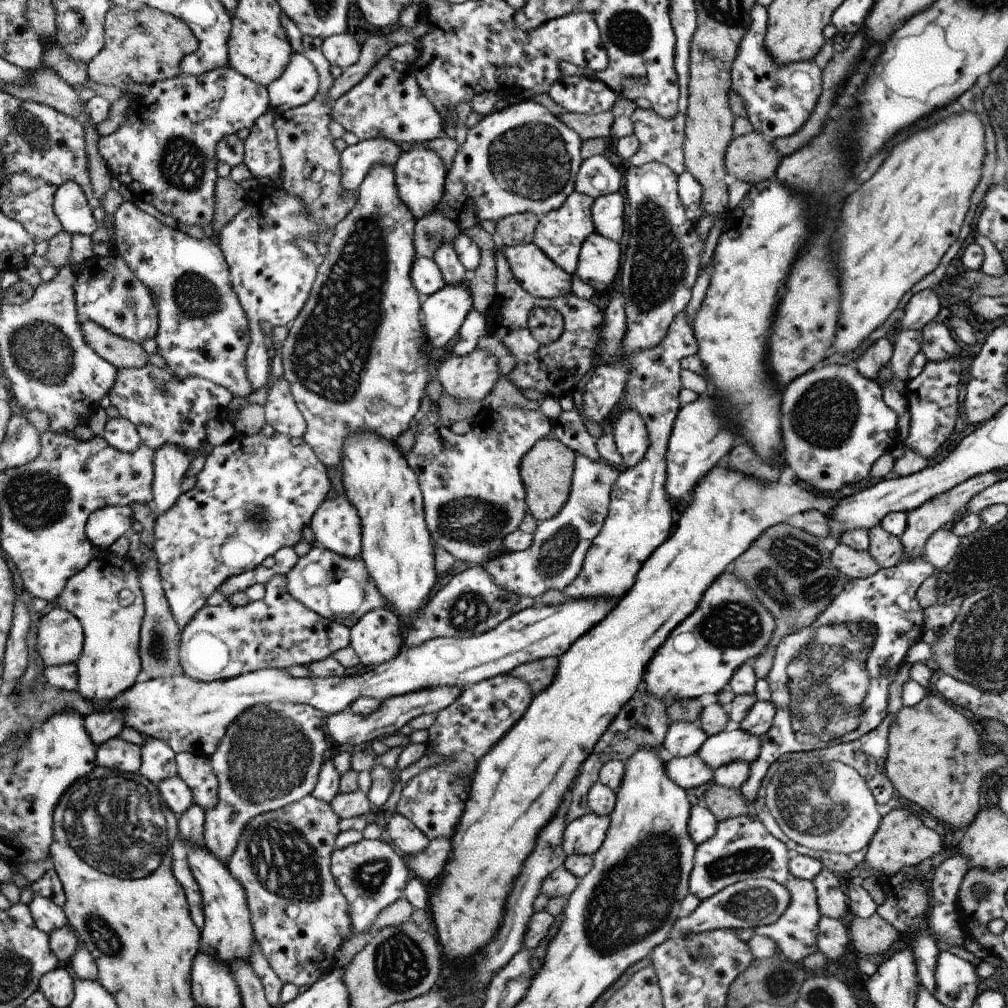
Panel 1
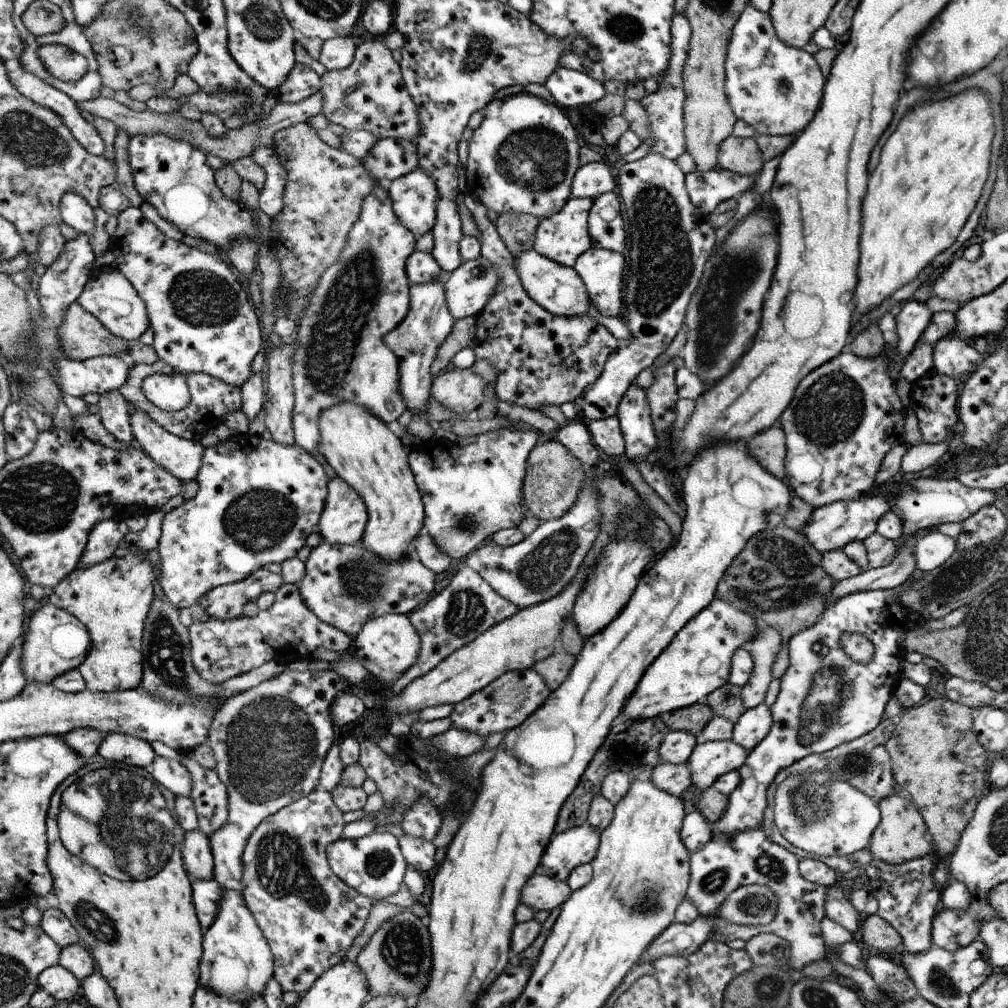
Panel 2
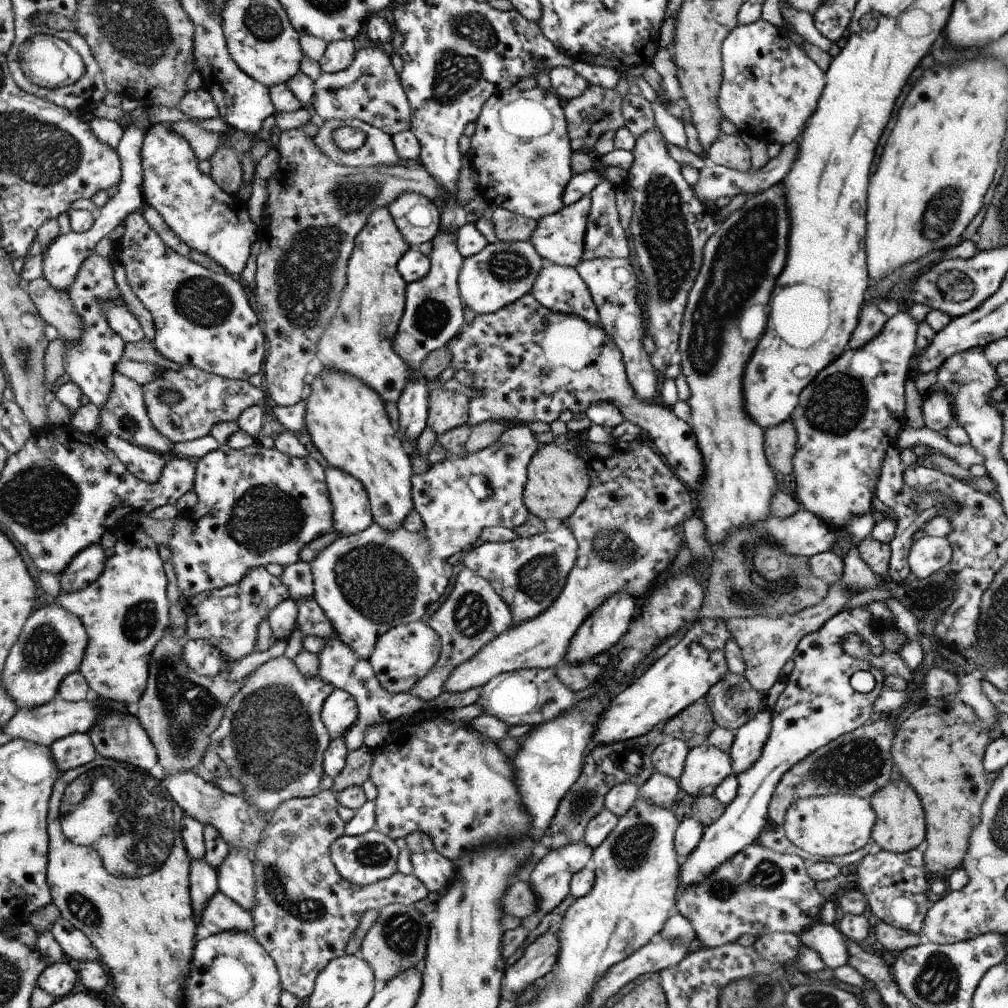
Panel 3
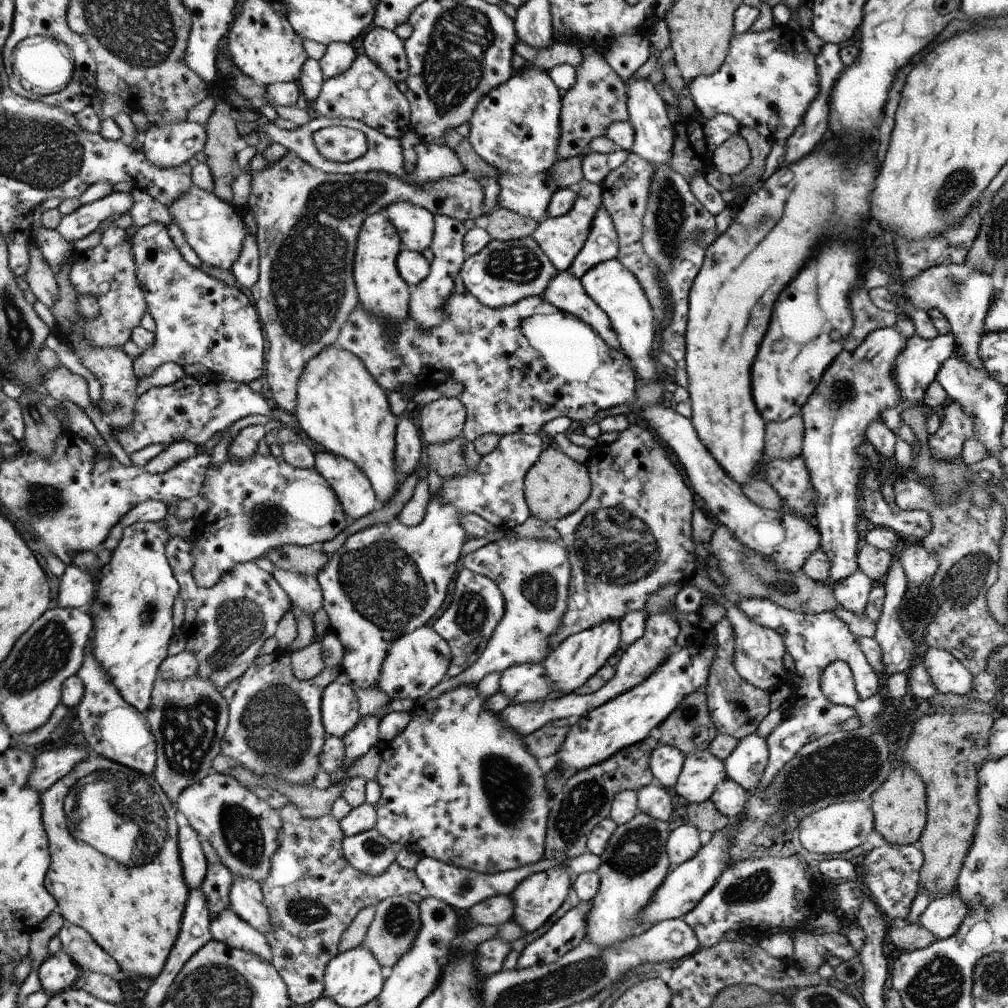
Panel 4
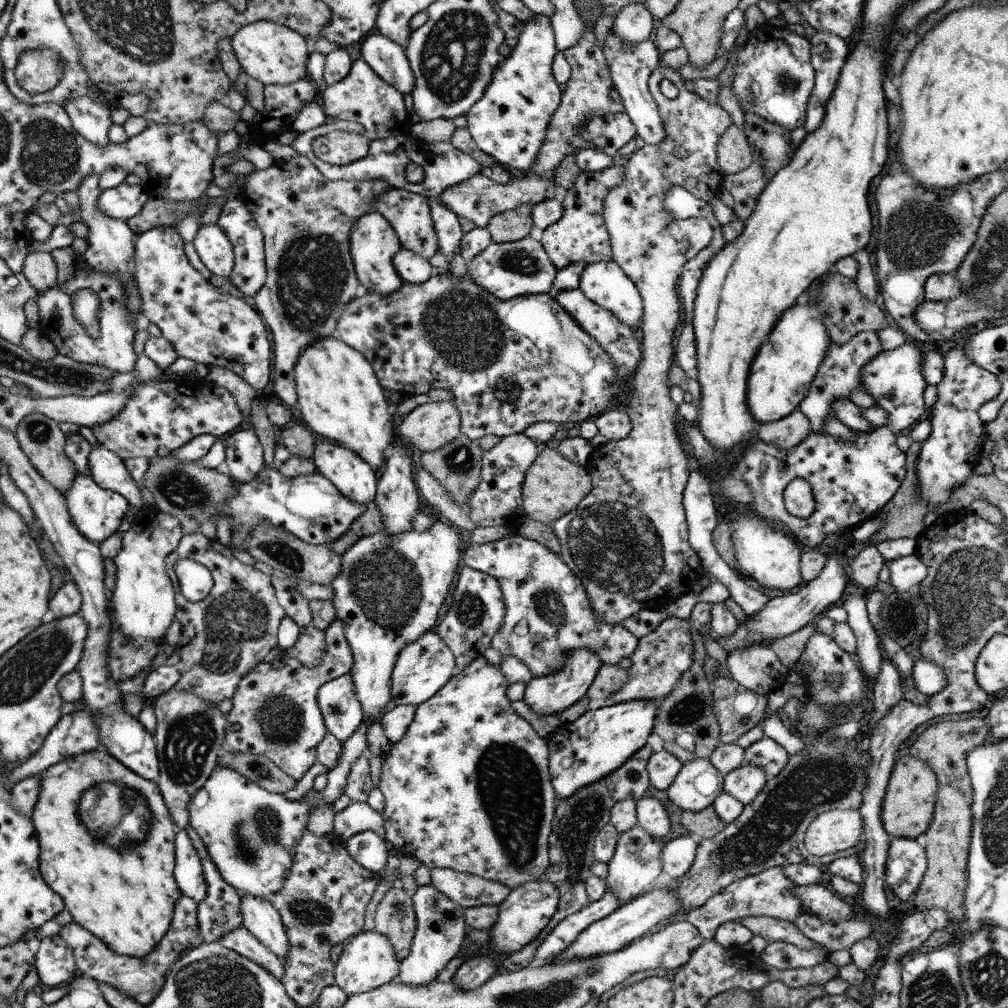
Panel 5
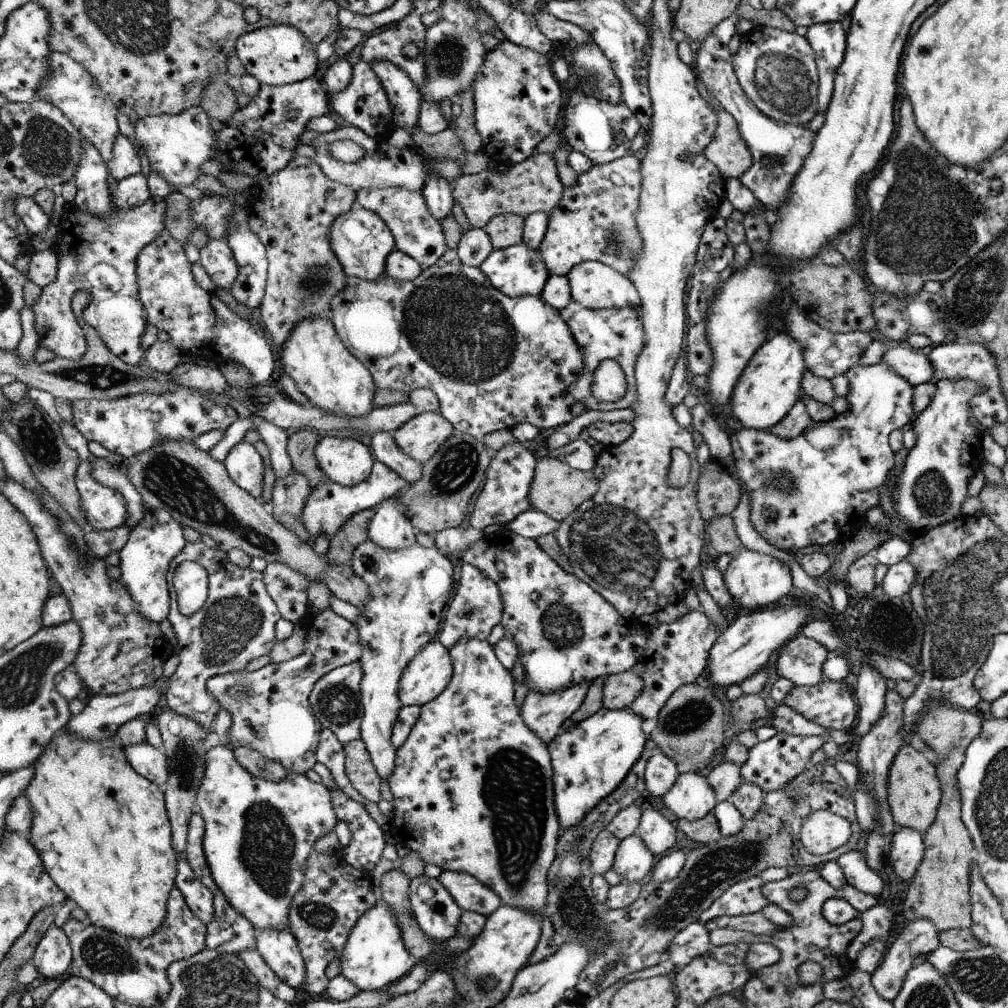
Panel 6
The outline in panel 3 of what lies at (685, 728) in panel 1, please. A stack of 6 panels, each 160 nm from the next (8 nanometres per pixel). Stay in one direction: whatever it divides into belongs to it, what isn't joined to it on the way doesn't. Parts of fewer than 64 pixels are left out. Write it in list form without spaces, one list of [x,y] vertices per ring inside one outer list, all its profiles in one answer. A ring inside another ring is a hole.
[[[668,737],[658,748],[654,749],[651,761],[656,771],[678,780],[679,776],[684,774],[690,750],[691,748],[682,739]]]

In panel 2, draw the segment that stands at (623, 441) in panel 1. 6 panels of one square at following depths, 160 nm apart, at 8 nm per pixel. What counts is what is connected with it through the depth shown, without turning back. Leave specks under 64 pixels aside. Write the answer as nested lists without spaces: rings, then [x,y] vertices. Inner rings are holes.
[[[636,381],[632,383],[623,395],[619,410],[615,414],[625,440],[625,455],[628,460],[642,458],[656,446],[647,392],[648,390],[638,386]]]

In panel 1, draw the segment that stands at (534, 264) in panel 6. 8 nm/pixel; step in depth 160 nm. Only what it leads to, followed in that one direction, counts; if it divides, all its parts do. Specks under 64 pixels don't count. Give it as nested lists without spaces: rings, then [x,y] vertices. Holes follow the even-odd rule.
[[[468,281],[460,285],[446,284],[434,295],[427,297],[423,304],[424,330],[428,333],[429,341],[434,348],[445,347],[463,326],[464,319],[474,308],[474,297],[468,286]]]

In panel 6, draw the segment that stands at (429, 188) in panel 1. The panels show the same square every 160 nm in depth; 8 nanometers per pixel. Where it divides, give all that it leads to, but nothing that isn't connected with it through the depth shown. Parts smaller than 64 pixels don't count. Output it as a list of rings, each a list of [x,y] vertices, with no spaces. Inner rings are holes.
[[[405,187],[380,189],[362,188],[359,190],[358,205],[378,213],[386,222],[388,229],[394,234],[395,244],[399,252],[407,253],[420,262],[423,269],[437,265],[446,252],[446,240],[441,228],[441,222],[436,220],[431,210],[427,208],[427,200],[421,192],[412,192]]]

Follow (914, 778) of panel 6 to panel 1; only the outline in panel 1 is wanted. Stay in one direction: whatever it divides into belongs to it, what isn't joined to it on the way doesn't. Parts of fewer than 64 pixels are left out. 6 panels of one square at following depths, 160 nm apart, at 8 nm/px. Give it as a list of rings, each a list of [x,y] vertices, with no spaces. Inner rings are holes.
[[[896,808],[884,816],[874,838],[867,846],[865,861],[870,864],[872,870],[878,870],[880,878],[885,881],[903,868],[916,867],[938,854],[942,850],[942,838],[934,830],[926,828],[922,820],[910,810]]]

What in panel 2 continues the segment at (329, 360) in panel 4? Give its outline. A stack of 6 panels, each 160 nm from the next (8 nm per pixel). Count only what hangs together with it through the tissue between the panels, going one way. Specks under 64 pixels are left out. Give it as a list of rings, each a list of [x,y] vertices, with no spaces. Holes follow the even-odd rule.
[[[352,401],[338,403],[324,410],[320,416],[319,428],[321,440],[319,452],[334,468],[337,476],[354,487],[367,504],[369,519],[365,524],[366,534],[363,535],[362,543],[387,561],[401,561],[408,555],[415,557],[413,553],[408,552],[408,545],[422,530],[425,506],[421,492],[414,482],[415,475],[410,472],[410,457],[404,450],[404,444],[400,442],[401,438],[396,438],[397,434],[394,434],[394,431],[390,430],[375,413],[371,413],[367,408]]]

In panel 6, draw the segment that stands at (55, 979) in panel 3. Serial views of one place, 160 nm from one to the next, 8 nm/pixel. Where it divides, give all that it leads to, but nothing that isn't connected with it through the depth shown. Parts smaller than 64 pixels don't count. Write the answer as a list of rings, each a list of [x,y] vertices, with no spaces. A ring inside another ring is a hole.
[[[52,926],[44,934],[31,959],[43,981],[57,979],[68,970],[74,960],[70,946],[63,928]]]

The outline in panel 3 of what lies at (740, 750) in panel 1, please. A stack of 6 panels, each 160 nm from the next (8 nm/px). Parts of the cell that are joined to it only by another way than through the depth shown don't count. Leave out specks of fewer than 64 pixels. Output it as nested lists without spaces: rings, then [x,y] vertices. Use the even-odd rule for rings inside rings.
[[[705,742],[687,755],[684,774],[679,776],[680,784],[690,796],[708,796],[733,774],[732,767],[730,754]]]

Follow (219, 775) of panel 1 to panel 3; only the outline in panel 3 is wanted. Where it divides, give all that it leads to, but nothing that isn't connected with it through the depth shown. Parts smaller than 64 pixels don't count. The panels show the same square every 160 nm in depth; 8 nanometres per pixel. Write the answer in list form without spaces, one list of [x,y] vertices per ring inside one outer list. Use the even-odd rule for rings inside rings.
[[[282,655],[268,659],[265,663],[257,666],[249,674],[247,681],[243,686],[239,688],[239,692],[236,694],[235,698],[228,703],[222,723],[219,724],[219,727],[211,736],[212,750],[224,760],[225,765],[229,768],[230,776],[238,778],[243,784],[246,789],[246,794],[242,795],[249,800],[249,803],[256,805],[259,808],[259,811],[266,813],[267,816],[270,816],[272,812],[276,810],[276,807],[282,805],[288,799],[294,797],[311,797],[321,792],[321,789],[318,788],[318,786],[320,786],[320,784],[318,784],[318,772],[320,772],[320,780],[322,780],[322,774],[325,774],[324,770],[322,770],[322,752],[328,748],[333,737],[332,734],[328,732],[327,725],[325,725],[321,719],[321,710],[324,701],[330,696],[330,693],[333,690],[334,687],[332,686],[332,683],[325,681],[319,675],[316,675],[314,678],[305,677],[299,671],[299,667],[295,664],[294,660]],[[229,849],[228,856],[217,872],[218,888],[247,911],[258,902],[254,862],[246,849]]]

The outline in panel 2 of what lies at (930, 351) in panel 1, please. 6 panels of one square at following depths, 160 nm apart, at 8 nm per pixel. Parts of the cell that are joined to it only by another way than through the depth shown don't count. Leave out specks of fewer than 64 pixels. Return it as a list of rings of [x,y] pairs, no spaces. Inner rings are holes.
[[[952,336],[940,339],[933,348],[934,370],[953,379],[972,375],[986,356],[990,356],[977,352],[971,342],[954,339]]]

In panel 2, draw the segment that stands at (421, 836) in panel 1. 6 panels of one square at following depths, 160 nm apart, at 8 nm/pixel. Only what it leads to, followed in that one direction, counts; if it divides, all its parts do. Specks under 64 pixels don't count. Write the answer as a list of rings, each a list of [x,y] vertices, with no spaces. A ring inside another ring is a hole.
[[[404,833],[399,839],[399,847],[410,868],[418,872],[426,872],[428,879],[438,870],[440,863],[436,860],[438,850],[432,841],[425,841]]]

